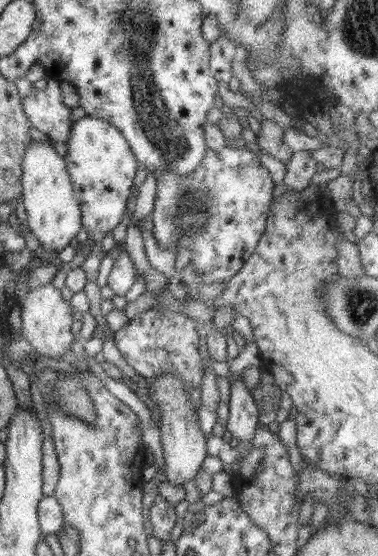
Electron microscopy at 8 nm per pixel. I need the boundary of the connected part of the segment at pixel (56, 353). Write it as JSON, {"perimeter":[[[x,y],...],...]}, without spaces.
{"perimeter":[[[51,283],[35,287],[29,290],[23,303],[22,310],[22,336],[30,342],[32,348],[38,355],[44,355],[52,359],[64,359],[72,347],[74,337],[72,325],[74,325],[74,315],[68,300],[62,298],[60,290]]]}

